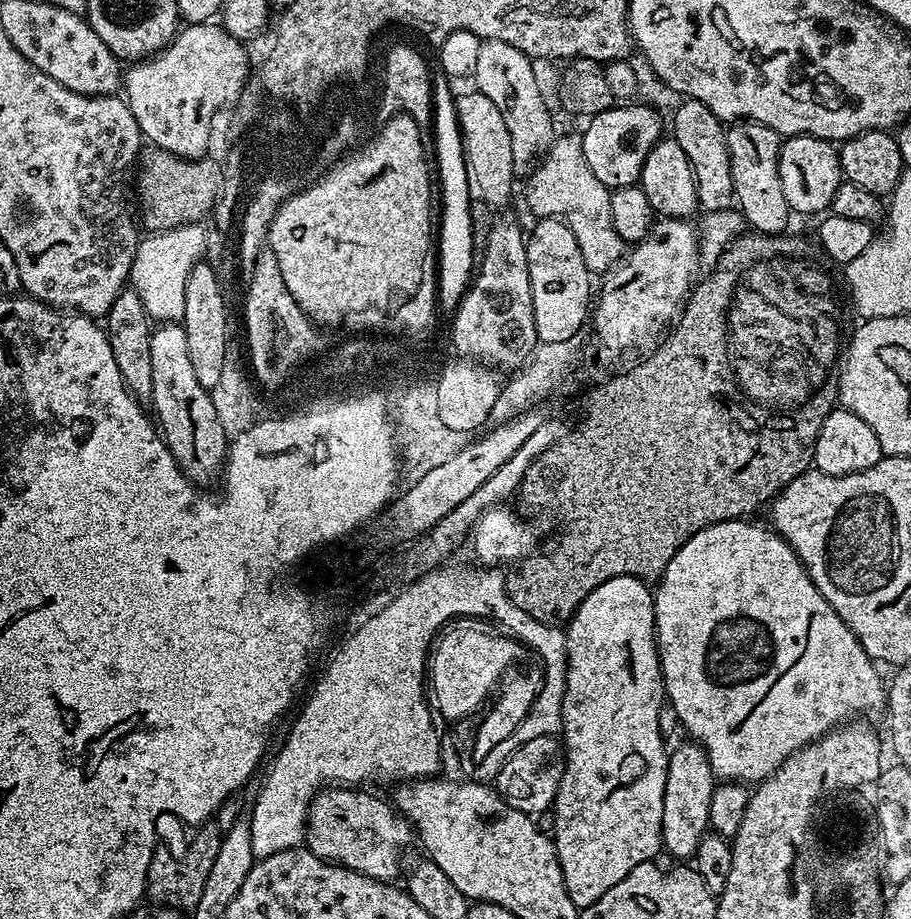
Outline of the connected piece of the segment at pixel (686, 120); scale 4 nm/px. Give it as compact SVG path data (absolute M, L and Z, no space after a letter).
M685 99L672 116L671 139L682 146L690 166L694 170L698 202L704 212L721 212L732 208L736 194L736 183L730 174L730 154L728 153L728 133L725 125L712 113L710 106L697 100Z

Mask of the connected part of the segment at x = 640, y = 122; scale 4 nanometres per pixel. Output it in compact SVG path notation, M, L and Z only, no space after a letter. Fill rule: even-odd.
M624 102L591 117L587 121L588 129L582 132L582 148L590 170L611 190L633 187L640 179L650 150L662 139L659 114L644 104L636 103Z

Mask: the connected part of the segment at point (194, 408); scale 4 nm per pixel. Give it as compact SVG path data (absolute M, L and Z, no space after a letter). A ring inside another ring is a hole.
M164 322L153 327L150 338L150 367L154 373L151 411L155 423L168 444L170 454L178 462L185 476L197 486L212 486L221 479L228 459L230 436L223 432L218 422L211 391L198 382L194 366L186 347L184 325L180 322ZM156 411L156 416L155 412Z

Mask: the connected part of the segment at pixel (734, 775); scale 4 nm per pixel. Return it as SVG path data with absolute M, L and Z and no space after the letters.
M755 519L723 520L698 530L670 558L670 566L660 575L654 588L654 614L656 615L656 649L660 652L660 669L664 675L664 694L672 712L689 732L691 739L703 748L712 767L712 775L724 782L759 782L773 776L799 748L814 743L837 726L843 726L867 712L883 713L886 708L886 680L880 677L881 669L869 658L858 638L838 618L838 614L822 598L794 550L767 523L755 524Z

